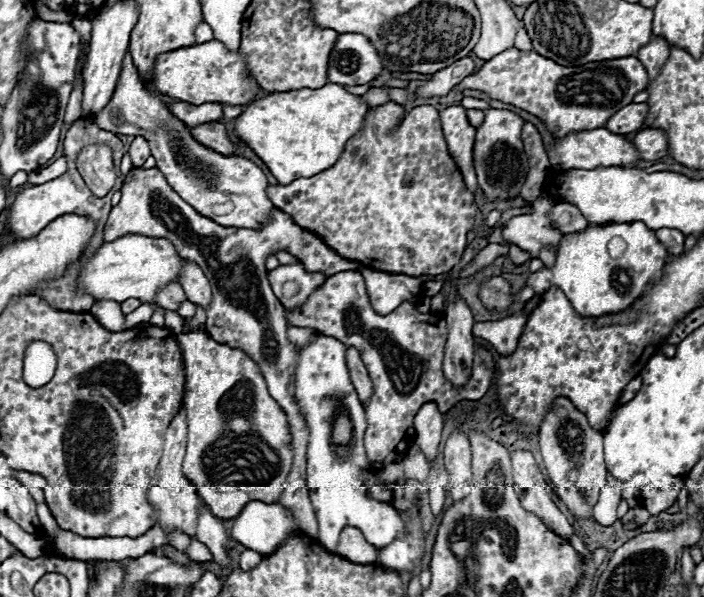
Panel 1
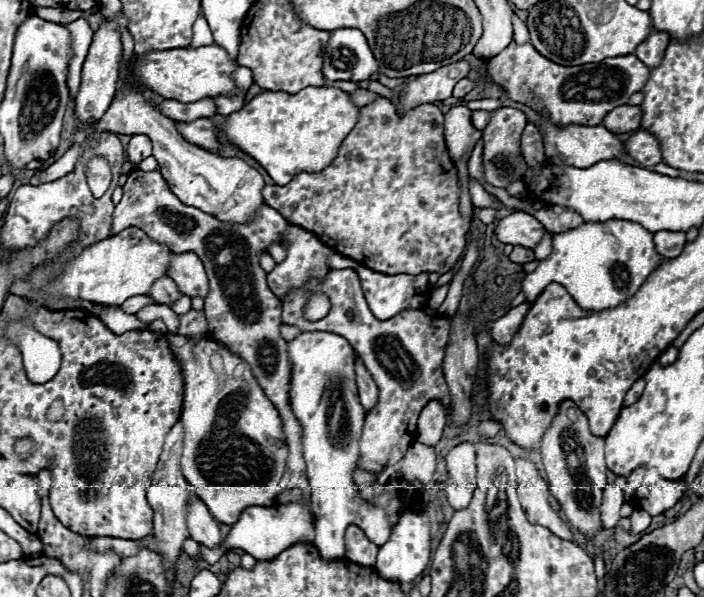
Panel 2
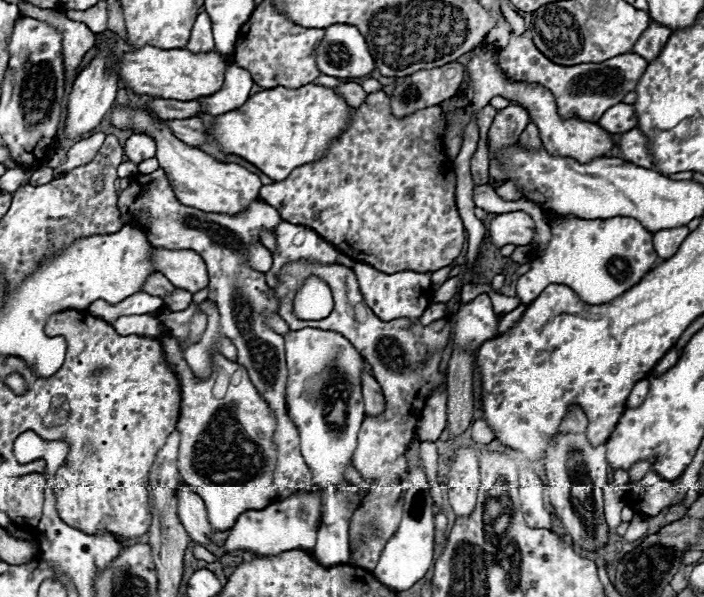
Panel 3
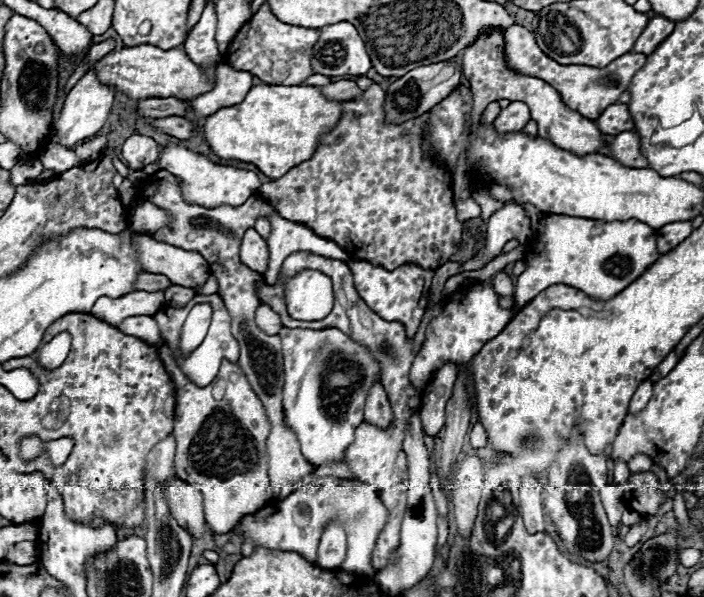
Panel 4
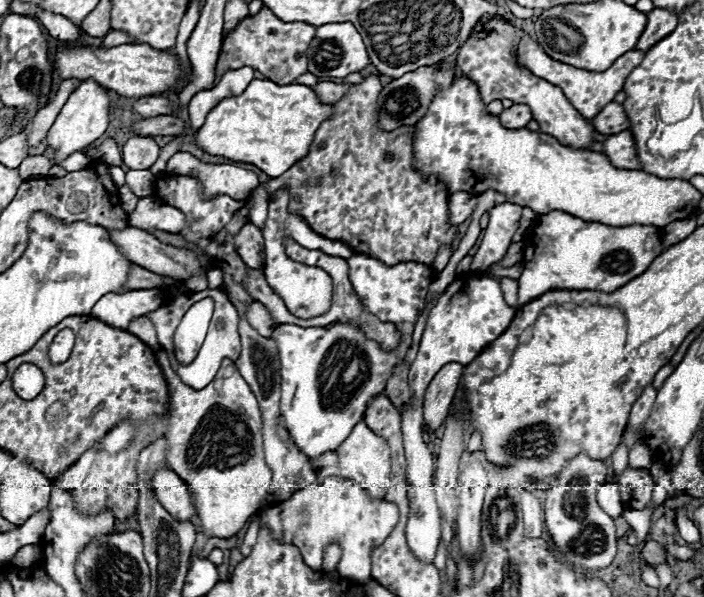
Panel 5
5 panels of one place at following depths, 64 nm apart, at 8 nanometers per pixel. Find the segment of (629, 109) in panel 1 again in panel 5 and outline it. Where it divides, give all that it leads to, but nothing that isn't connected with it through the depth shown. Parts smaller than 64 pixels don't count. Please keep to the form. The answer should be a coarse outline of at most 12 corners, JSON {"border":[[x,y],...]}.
{"border":[[610,102],[592,124],[600,134],[630,128],[622,104]]}

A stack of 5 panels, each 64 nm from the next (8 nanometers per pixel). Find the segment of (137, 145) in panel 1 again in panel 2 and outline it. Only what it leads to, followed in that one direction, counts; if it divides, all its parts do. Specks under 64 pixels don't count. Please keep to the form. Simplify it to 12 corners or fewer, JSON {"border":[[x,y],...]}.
{"border":[[134,134],[128,144],[128,160],[140,164],[152,156],[150,138]]}

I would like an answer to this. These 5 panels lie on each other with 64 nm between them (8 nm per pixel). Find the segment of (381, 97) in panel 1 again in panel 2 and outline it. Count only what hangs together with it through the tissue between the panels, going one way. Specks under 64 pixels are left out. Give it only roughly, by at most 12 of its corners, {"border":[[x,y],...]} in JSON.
{"border":[[358,90],[352,92],[354,104],[368,106],[380,94],[370,92],[370,90]]}

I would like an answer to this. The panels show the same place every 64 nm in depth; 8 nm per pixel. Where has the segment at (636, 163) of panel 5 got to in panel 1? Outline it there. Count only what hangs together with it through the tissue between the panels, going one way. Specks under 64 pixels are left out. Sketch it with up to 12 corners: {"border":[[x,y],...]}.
{"border":[[660,128],[636,134],[634,146],[642,160],[668,154],[668,136]]}

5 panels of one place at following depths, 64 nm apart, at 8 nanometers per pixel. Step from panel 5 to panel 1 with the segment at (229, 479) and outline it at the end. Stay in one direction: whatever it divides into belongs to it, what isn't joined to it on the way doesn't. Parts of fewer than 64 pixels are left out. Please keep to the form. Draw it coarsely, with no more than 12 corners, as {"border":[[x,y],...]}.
{"border":[[206,330],[184,474],[218,518],[278,502],[292,436],[260,366]]}

